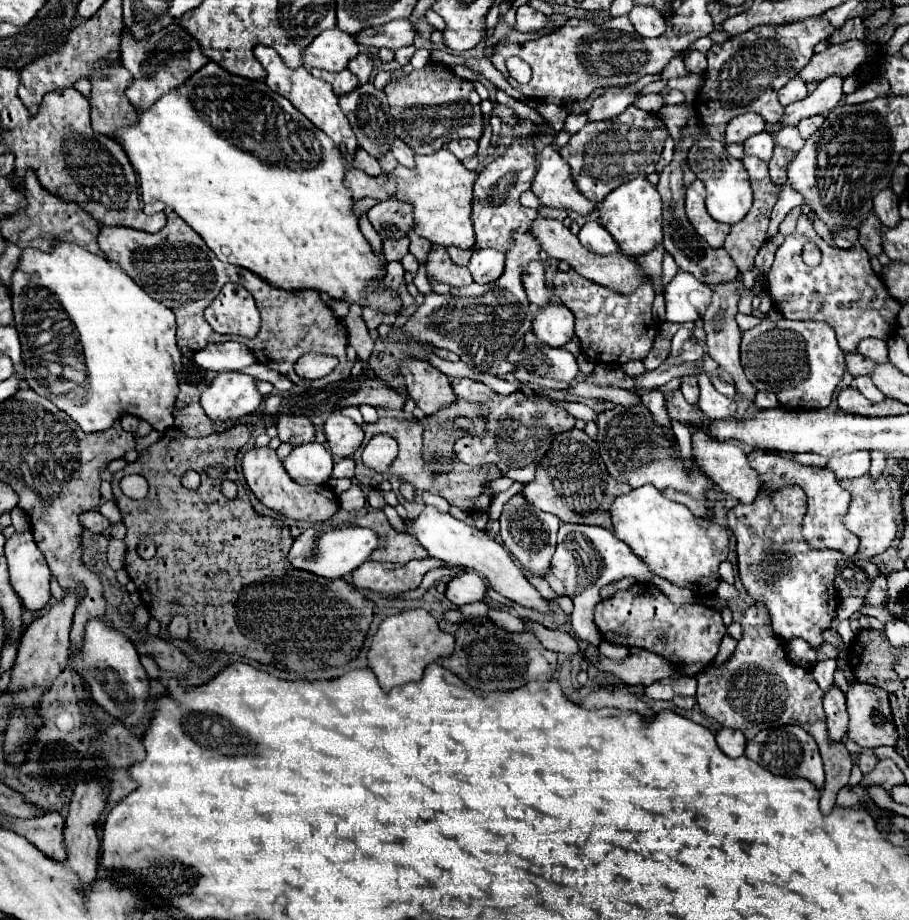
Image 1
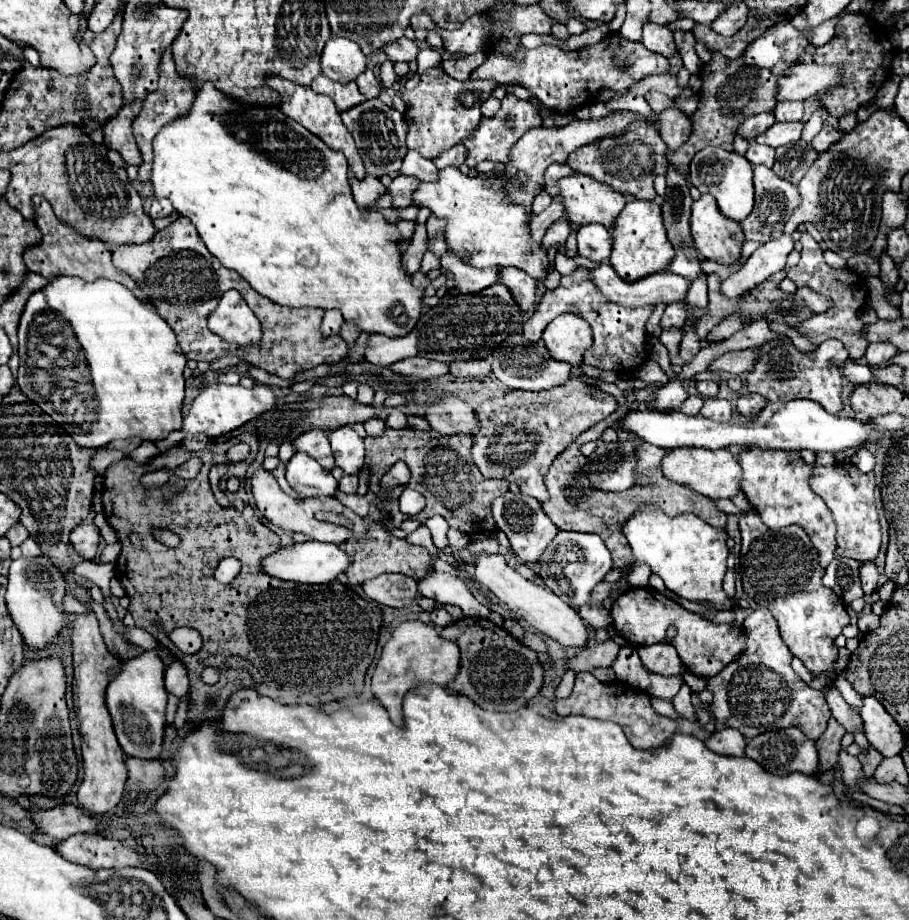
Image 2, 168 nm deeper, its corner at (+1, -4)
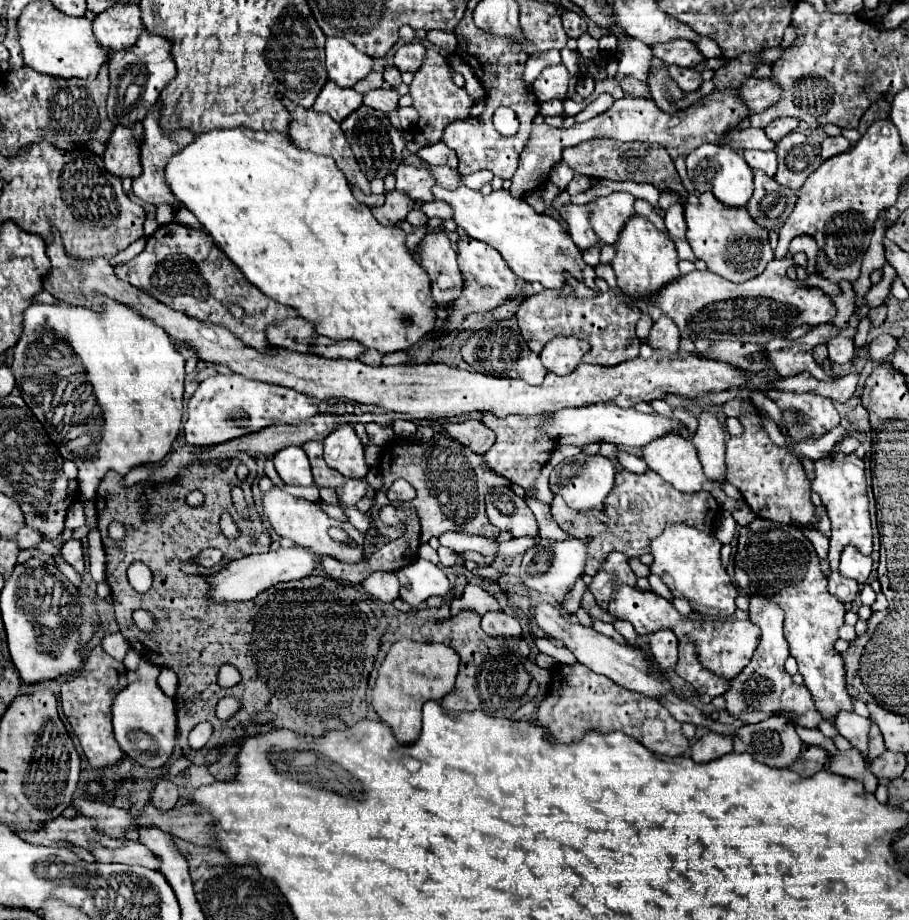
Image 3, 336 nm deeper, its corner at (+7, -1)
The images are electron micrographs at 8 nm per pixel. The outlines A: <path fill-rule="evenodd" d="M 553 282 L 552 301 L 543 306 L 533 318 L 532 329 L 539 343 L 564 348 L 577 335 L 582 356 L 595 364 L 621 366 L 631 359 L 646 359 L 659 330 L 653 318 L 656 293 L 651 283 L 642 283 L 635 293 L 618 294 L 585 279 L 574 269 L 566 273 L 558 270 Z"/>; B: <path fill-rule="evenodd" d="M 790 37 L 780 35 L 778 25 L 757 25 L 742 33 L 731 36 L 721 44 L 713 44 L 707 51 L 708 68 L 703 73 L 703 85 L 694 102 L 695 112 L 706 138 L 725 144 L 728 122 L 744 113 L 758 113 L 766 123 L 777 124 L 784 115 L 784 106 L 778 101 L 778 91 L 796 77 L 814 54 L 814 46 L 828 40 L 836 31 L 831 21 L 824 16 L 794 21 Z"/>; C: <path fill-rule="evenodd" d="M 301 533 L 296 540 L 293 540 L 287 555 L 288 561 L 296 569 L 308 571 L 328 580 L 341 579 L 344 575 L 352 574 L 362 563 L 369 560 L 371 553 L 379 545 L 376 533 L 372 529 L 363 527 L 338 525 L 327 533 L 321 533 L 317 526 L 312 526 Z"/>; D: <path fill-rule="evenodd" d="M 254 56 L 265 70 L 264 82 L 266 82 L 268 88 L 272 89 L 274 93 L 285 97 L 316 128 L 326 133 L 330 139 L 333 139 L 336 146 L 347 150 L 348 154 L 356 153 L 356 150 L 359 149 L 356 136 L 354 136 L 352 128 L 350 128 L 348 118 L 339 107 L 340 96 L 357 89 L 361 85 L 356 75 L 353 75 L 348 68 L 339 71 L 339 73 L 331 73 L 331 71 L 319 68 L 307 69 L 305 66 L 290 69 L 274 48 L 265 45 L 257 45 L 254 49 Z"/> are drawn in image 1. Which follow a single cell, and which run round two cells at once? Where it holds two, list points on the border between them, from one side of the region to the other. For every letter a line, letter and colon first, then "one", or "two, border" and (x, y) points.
A: two, border (552, 301), (564, 304), (572, 311), (576, 334)
B: one
C: one
D: two, border (310, 69), (309, 71), (314, 76), (322, 78), (339, 97)

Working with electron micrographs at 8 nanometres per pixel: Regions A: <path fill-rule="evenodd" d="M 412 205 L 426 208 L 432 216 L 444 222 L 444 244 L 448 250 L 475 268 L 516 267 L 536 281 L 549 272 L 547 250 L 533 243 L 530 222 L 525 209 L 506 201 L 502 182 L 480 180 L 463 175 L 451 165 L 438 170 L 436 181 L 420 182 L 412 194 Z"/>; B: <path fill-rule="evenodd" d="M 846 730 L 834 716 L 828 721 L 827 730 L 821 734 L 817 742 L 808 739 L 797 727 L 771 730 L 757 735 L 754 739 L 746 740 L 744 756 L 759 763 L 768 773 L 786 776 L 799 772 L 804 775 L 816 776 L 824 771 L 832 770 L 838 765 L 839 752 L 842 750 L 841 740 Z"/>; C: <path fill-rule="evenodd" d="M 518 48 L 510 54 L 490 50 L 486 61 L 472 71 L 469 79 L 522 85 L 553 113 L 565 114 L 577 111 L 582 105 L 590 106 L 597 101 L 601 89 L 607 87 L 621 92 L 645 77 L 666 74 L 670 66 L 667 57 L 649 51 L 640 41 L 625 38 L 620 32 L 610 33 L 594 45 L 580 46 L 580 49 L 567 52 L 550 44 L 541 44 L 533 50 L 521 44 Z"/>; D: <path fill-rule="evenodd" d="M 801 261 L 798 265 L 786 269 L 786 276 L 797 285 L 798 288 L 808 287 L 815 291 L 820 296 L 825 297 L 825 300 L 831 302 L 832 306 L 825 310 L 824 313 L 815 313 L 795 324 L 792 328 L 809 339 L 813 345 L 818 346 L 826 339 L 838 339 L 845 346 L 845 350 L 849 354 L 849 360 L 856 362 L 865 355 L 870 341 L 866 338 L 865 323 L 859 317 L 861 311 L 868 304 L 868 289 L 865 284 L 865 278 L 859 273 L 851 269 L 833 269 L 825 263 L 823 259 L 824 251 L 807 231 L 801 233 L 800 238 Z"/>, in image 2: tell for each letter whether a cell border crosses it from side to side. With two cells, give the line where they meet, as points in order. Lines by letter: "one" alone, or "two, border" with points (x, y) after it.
A: one
B: two, border (816, 742), (818, 768), (820, 770)
C: one
D: one

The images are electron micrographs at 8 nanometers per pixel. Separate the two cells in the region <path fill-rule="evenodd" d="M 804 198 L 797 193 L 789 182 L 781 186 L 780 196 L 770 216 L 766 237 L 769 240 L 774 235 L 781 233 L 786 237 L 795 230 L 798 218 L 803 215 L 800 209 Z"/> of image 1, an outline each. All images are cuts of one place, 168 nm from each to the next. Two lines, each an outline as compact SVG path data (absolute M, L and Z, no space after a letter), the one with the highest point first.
M789 182L781 186L780 196L777 197L777 203L770 216L766 233L767 240L779 233L779 226L782 224L783 219L787 217L788 213L792 212L792 209L801 206L803 202L804 198L792 188Z
M795 207L791 213L788 213L787 217L783 219L782 224L779 226L779 233L786 237L788 234L792 234L795 230L798 218L803 215L801 207Z

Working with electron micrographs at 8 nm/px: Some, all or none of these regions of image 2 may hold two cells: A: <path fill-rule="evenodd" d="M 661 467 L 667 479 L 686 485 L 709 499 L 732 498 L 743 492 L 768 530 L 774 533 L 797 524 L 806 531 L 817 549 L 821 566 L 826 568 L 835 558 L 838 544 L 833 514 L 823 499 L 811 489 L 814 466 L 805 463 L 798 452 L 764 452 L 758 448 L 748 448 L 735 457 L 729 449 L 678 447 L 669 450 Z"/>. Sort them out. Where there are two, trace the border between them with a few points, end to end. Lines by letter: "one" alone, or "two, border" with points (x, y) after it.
A: two, border (736, 457), (735, 460), (742, 471), (740, 480), (742, 491)

